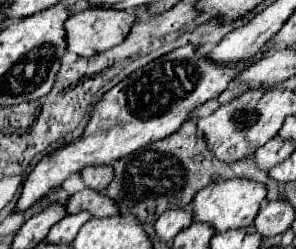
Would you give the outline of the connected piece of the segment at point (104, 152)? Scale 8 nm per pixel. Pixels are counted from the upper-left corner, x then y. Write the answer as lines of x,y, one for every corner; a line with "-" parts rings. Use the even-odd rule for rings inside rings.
194,45
174,49
172,53
134,71
114,89
110,89
94,105
92,119
84,135
44,157
34,167
34,171
24,181
24,189
16,203
16,211
26,211
28,207
32,207
38,199
46,197
50,191
60,187
72,173
80,173
86,167
110,165
116,159
122,159
134,153
136,149
174,133
184,123
188,111
206,103
208,99
218,97
238,75
238,71
244,69
244,65
248,65
240,63
240,67
236,67
232,75
224,75
224,71
208,67
208,63
204,63
204,57
196,57
194,51

